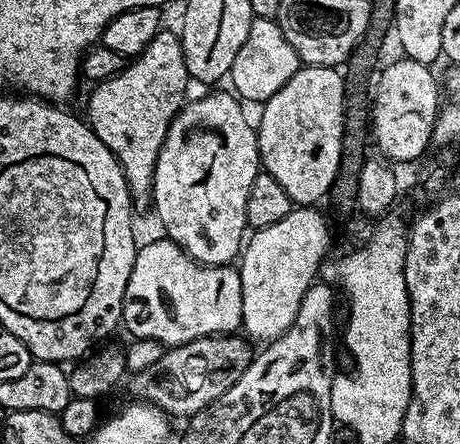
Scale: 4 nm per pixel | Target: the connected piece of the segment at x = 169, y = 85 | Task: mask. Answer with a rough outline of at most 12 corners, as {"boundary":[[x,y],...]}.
{"boundary":[[163,28],[87,121],[117,157],[134,211],[153,208],[158,154],[191,86]]}

